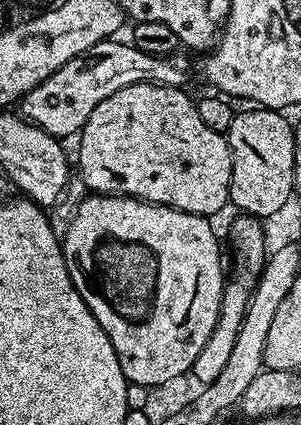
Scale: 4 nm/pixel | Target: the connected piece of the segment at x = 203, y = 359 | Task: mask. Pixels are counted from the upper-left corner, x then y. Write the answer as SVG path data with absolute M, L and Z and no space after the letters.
M235 214L230 223L230 247L234 250L234 268L229 268L228 278L222 285L222 300L220 301L220 317L216 321L216 329L212 329L212 337L200 349L200 357L196 357L192 371L204 383L216 381L224 365L228 365L228 357L236 346L236 333L240 333L240 325L244 321L244 313L248 309L248 301L258 284L262 267L266 263L268 246L266 235L262 232L261 218L253 215Z

